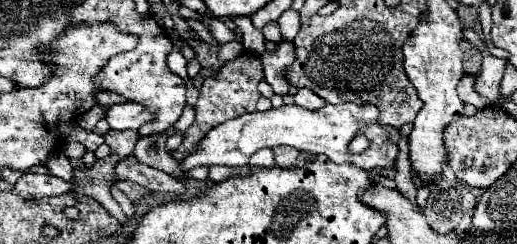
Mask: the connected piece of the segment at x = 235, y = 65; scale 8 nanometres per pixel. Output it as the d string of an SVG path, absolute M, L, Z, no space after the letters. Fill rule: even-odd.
M243 53L239 55L237 59L231 59L227 61L215 75L207 77L203 81L203 87L201 87L201 95L199 95L199 101L195 105L195 111L197 111L197 117L195 117L195 123L185 131L185 139L183 143L179 145L179 149L183 151L189 151L189 147L197 147L197 143L205 137L205 133L219 125L219 123L225 123L227 119L233 119L233 117L239 117L239 115L245 115L245 113L253 113L255 109L255 103L259 101L259 91L257 91L257 85L259 81L263 79L263 67L261 67L261 59L259 55L253 55L253 53Z

